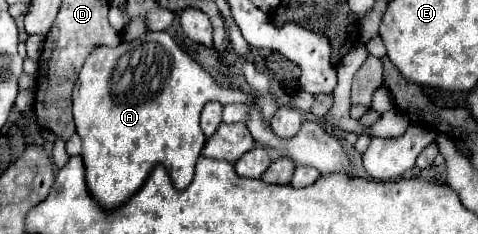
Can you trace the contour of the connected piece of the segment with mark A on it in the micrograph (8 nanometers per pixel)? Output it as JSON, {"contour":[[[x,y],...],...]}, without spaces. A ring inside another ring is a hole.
{"contour":[[[146,33],[136,41],[122,41],[118,47],[96,49],[82,67],[74,87],[74,123],[82,139],[86,185],[92,199],[104,211],[118,209],[144,185],[156,165],[166,167],[178,191],[186,189],[206,141],[200,129],[200,113],[208,101],[234,103],[234,91],[218,87],[210,73],[184,53],[168,33]]]}

